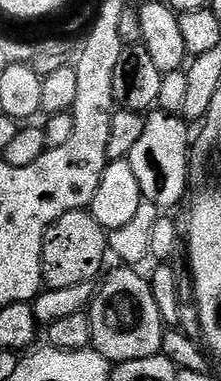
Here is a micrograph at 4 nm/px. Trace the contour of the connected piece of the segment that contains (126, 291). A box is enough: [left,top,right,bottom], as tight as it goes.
[87,266,167,365]

